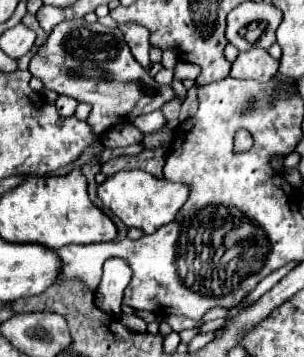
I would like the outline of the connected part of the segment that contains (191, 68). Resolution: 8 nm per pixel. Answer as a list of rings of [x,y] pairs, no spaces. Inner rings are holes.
[[[177,62],[177,66],[175,66],[175,80],[179,80],[179,82],[183,82],[187,78],[193,78],[195,80],[197,76],[199,76],[199,66]]]

